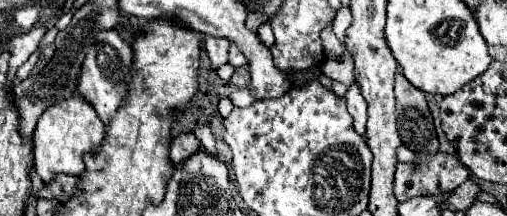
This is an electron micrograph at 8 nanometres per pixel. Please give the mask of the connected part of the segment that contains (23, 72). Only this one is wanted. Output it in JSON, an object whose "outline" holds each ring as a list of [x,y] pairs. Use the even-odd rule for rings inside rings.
{"outline":[[[36,51],[31,54],[30,58],[18,68],[16,72],[16,77],[18,80],[24,80],[30,75],[39,59],[40,53],[41,51]]]}

